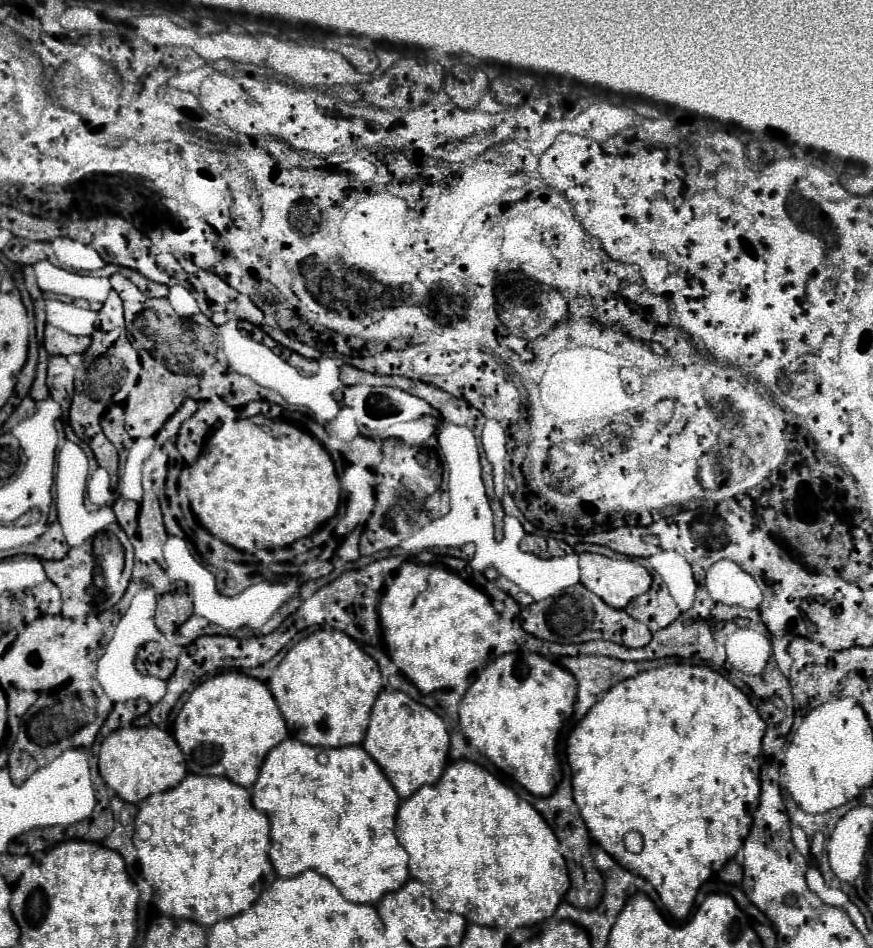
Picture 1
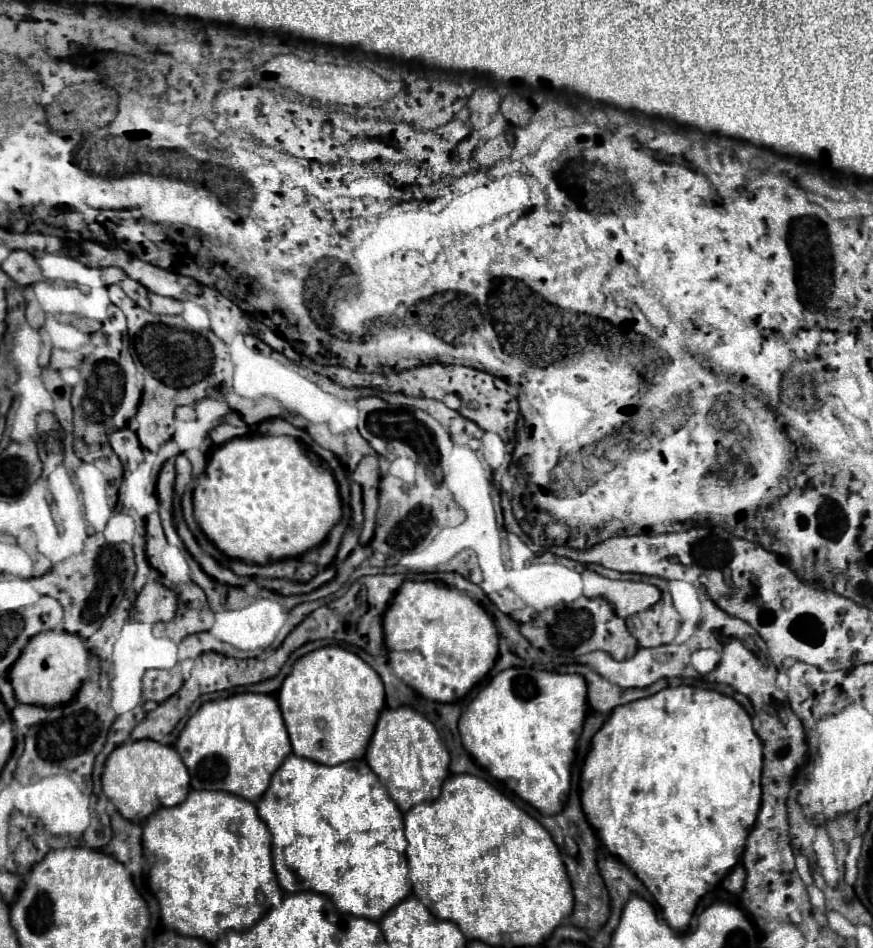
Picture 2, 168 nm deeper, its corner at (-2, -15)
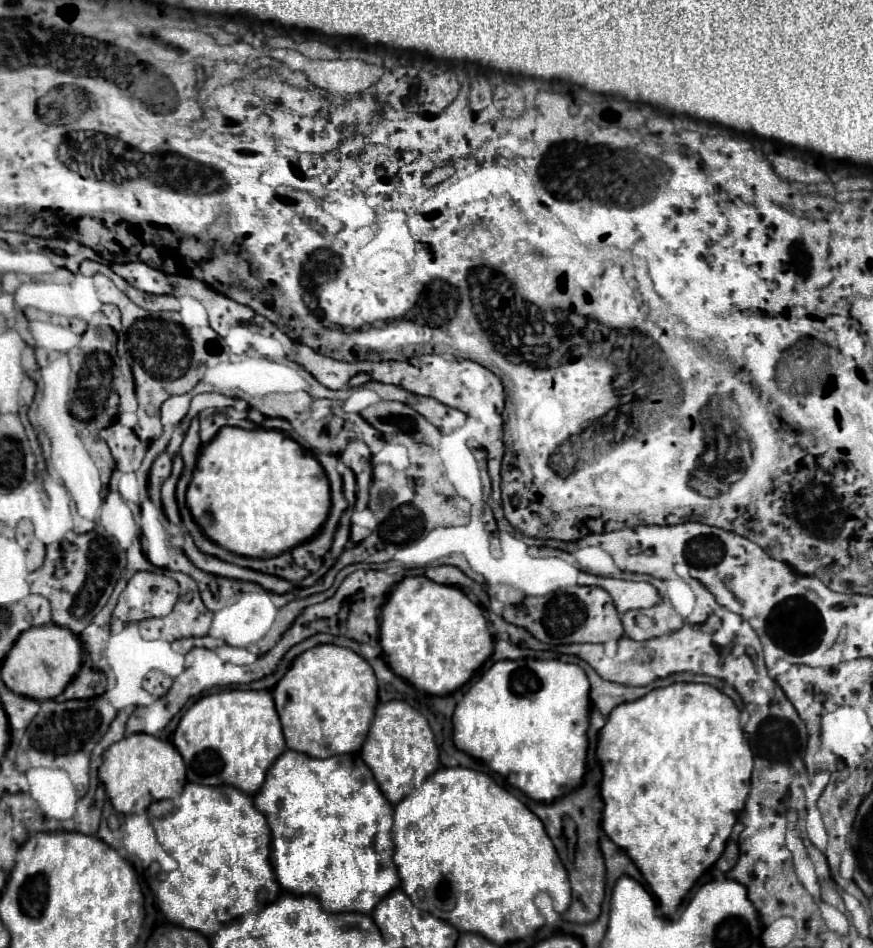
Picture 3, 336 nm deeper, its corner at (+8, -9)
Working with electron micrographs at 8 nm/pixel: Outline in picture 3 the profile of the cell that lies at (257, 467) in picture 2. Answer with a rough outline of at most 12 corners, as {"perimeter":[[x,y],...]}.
{"perimeter":[[220,428],[186,492],[218,546],[274,558],[330,512],[320,462]]}

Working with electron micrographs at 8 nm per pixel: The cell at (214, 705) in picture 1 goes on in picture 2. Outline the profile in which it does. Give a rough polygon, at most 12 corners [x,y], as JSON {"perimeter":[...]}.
{"perimeter":[[276,698],[204,702],[176,750],[194,790],[256,802],[292,746]]}

